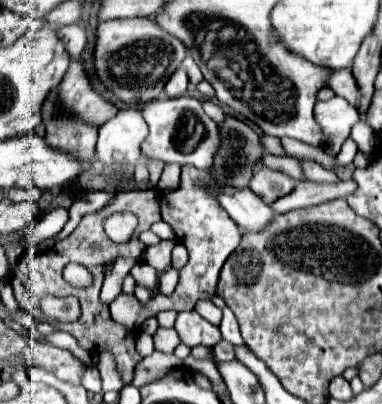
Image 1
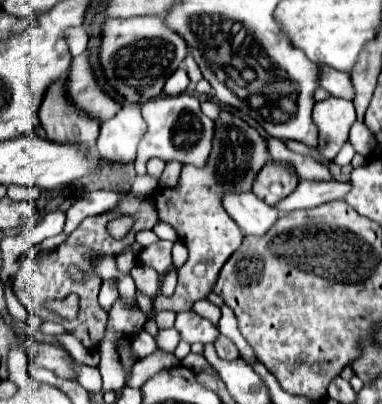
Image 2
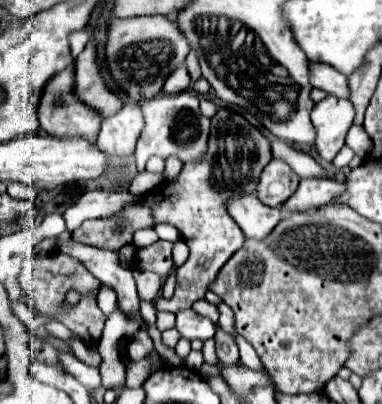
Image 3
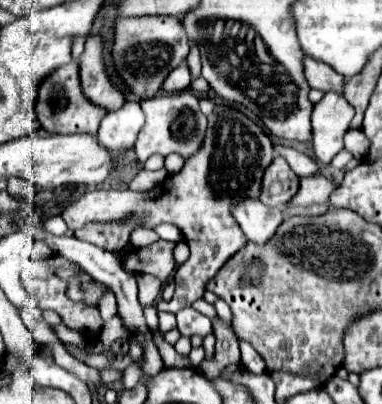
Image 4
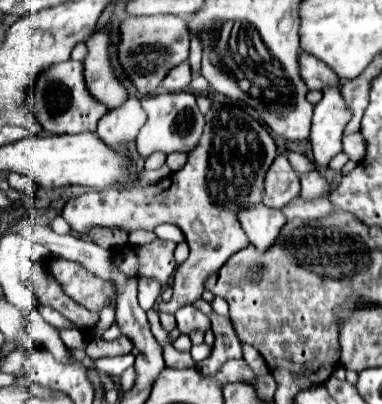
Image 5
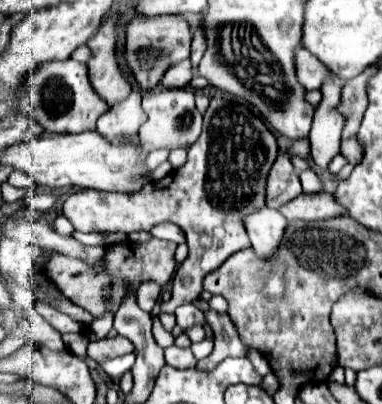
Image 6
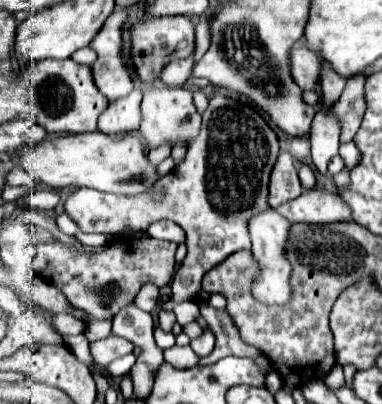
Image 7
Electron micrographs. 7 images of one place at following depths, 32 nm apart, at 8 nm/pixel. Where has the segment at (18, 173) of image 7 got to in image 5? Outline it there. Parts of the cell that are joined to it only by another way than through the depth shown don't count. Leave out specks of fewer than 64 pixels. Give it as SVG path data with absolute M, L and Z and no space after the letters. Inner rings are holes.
M12 172L12 174L8 176L8 184L10 184L12 188L16 188L16 190L22 190L28 200L32 200L32 196L36 194L36 186L34 186L26 176L20 176L20 174L16 174L16 172Z

